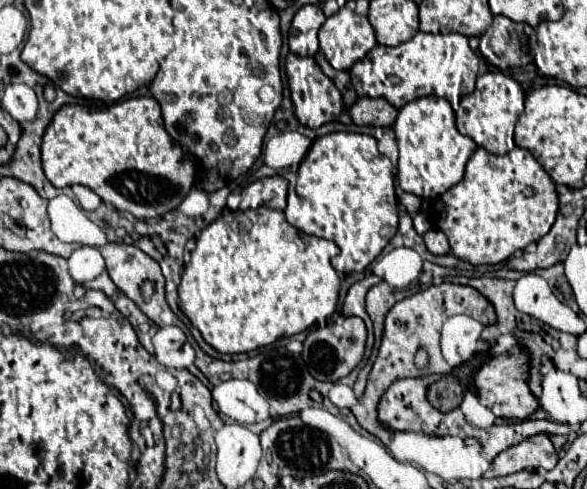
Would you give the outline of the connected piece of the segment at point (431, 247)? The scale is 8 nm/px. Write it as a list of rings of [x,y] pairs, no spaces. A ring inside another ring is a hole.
[[[430,229],[428,233],[424,233],[424,243],[426,243],[428,251],[434,255],[446,255],[450,251],[446,235],[438,229]]]

